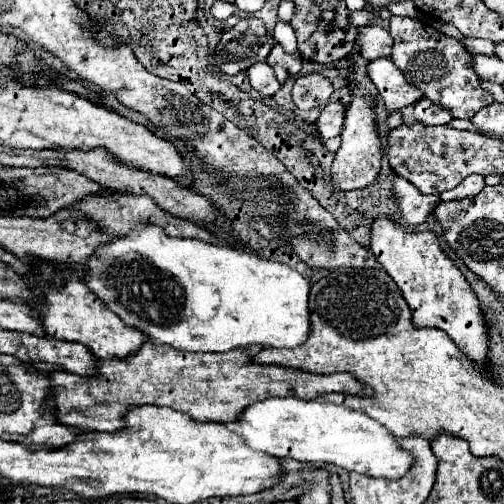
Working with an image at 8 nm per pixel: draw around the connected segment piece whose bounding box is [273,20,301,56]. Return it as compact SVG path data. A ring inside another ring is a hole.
M277 20L277 26L275 26L275 30L273 30L273 38L283 46L283 50L285 50L287 54L291 54L291 56L301 56L299 50L297 50L295 32L293 32L293 28L291 28L289 24Z

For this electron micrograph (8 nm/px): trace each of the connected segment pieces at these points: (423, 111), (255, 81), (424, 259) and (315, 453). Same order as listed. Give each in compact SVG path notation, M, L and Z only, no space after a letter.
M429 98L419 100L419 104L411 104L411 108L399 108L399 114L403 118L403 124L447 124L453 116L449 110L441 108L439 104L433 104Z
M257 62L251 68L247 68L247 78L251 82L251 88L263 96L273 96L281 88L281 84L275 78L275 72L267 62Z
M379 216L371 228L371 252L399 286L411 308L415 328L439 328L461 348L465 356L483 372L487 358L487 326L475 292L469 288L459 268L441 252L433 232L411 232L397 226L387 216Z
M267 398L261 402L255 402L247 406L237 420L233 420L233 432L239 434L249 448L267 452L275 458L293 458L299 462L327 462L341 466L345 470L353 470L367 476L381 476L387 480L401 478L413 464L411 456L399 448L397 438L379 422L373 418L349 410L345 406L337 406L331 402L319 402L319 400L299 400L299 398Z

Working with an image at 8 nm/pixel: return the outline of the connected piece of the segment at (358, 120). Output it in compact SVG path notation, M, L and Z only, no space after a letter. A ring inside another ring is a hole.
M353 52L355 58L355 72L353 72L353 100L351 106L347 110L345 122L343 122L343 130L341 130L341 146L335 152L335 160L331 166L331 184L337 190L359 190L369 186L375 176L381 170L381 140L375 128L375 98L377 98L377 88L371 82L369 74L367 74L367 60L363 60L359 56L359 52Z

